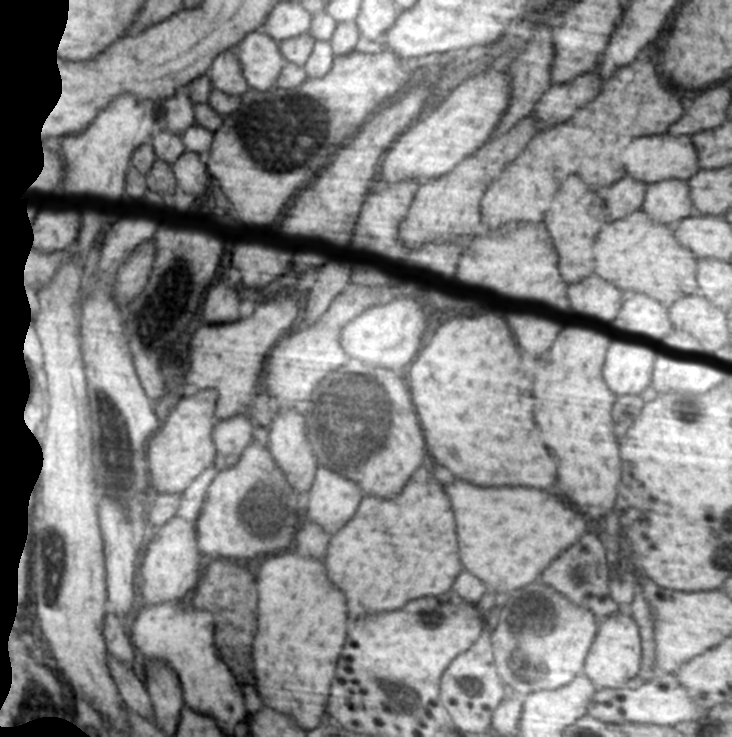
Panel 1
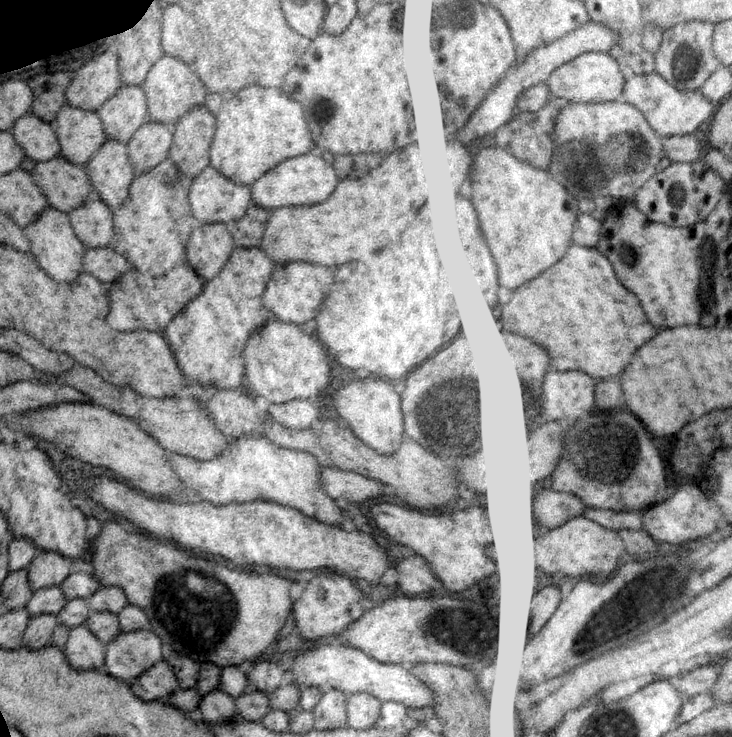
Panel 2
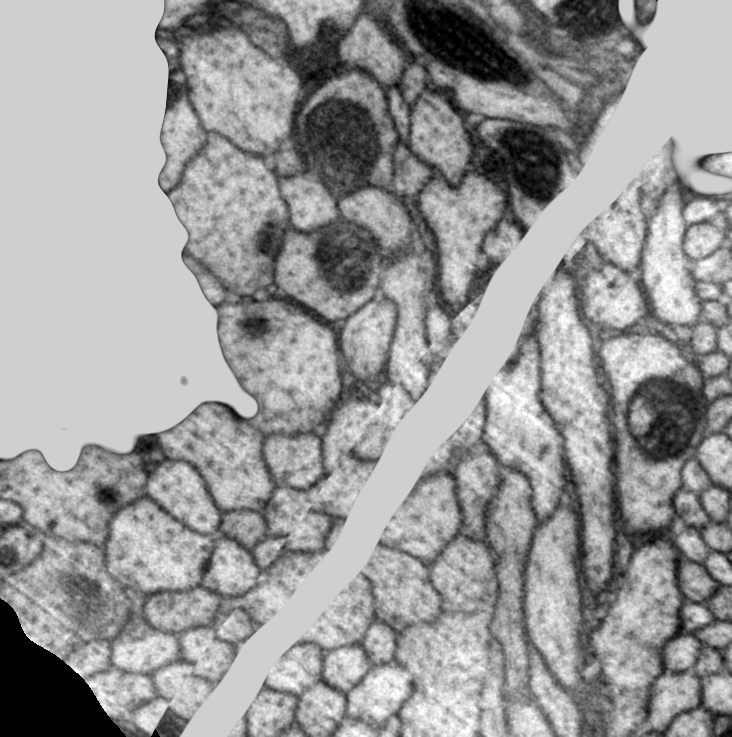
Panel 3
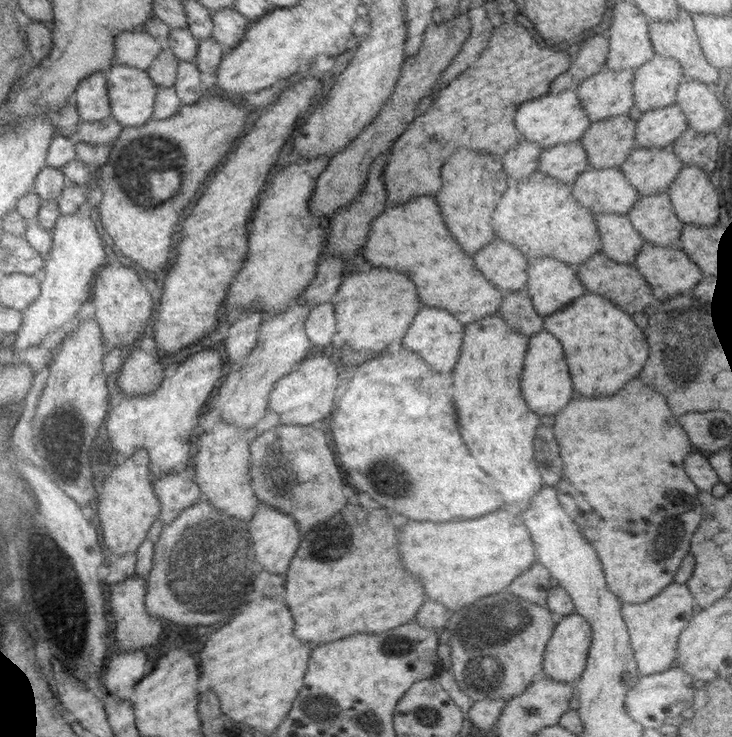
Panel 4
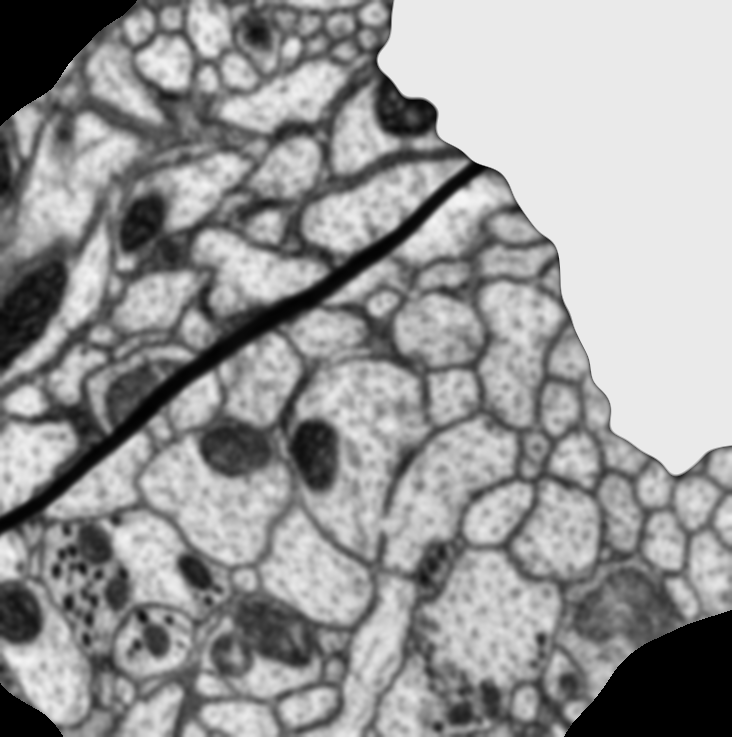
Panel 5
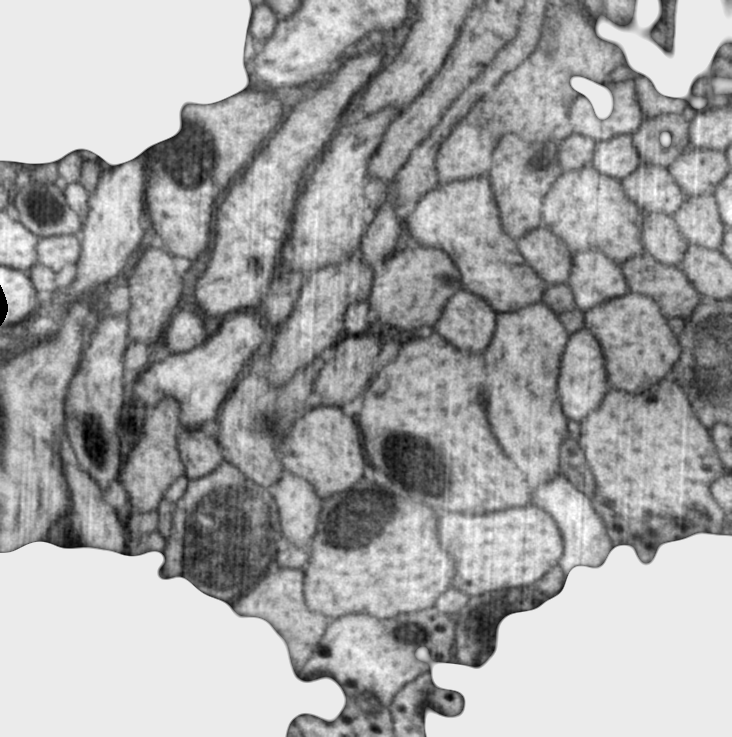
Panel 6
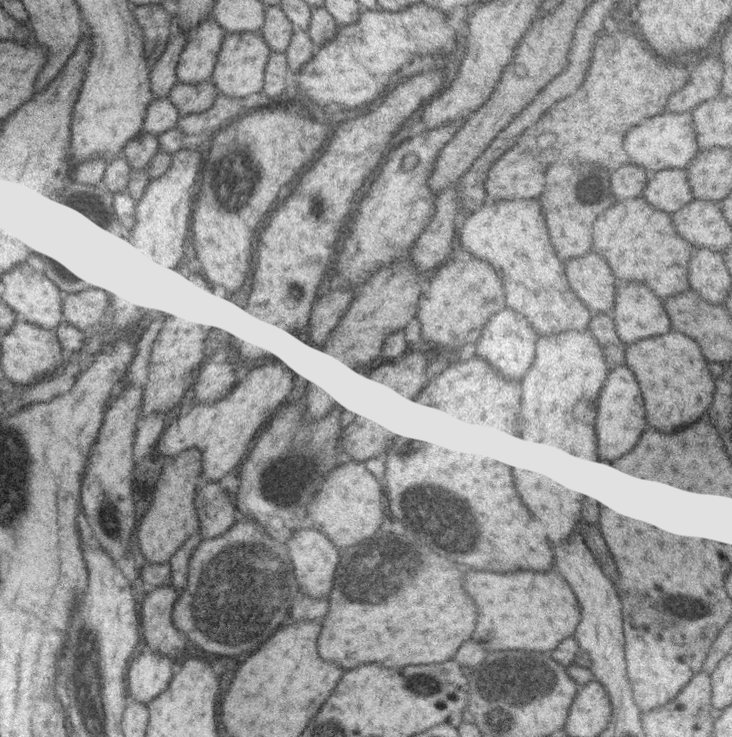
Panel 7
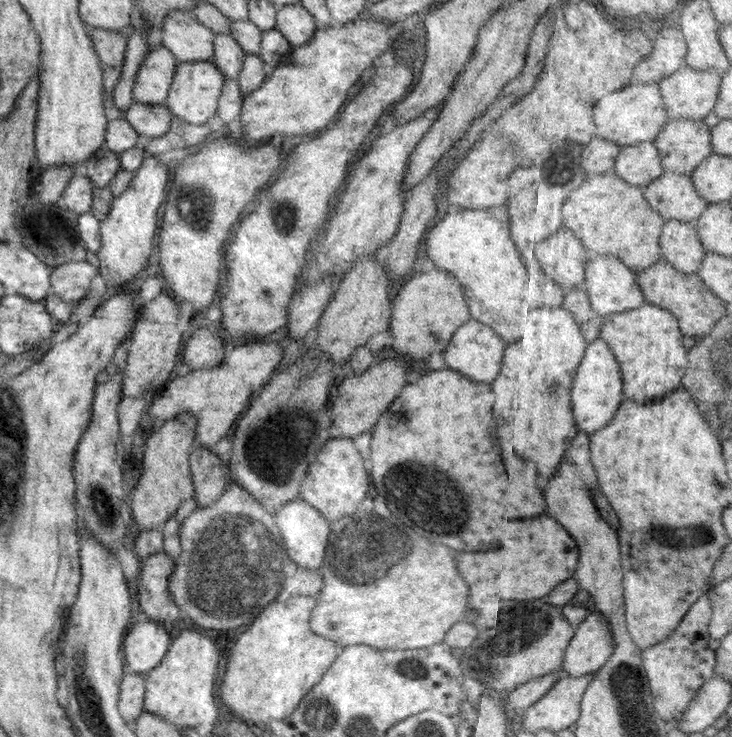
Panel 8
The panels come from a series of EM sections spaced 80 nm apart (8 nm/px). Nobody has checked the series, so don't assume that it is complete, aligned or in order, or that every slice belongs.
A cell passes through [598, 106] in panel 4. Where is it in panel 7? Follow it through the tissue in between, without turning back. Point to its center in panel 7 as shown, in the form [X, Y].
[722, 121]

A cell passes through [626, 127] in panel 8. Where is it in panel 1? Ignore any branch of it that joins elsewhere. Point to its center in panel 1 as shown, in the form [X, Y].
[655, 158]

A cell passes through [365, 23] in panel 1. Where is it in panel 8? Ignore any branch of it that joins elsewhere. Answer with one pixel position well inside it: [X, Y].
[295, 22]

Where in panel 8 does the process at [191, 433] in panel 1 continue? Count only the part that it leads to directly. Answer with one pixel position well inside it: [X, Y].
[167, 484]

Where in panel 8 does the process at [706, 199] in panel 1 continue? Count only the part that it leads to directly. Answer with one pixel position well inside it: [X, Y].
[685, 145]

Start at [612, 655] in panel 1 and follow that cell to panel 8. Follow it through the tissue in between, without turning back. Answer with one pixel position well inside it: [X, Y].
[592, 646]

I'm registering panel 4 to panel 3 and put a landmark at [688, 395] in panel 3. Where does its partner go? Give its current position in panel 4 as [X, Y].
[116, 168]

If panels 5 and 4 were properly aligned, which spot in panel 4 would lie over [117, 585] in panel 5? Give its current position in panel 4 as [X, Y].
[364, 713]

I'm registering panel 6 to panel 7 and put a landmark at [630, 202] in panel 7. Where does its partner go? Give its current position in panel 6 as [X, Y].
[584, 167]

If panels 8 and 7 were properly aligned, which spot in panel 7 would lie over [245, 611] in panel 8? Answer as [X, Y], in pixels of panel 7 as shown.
[255, 634]

